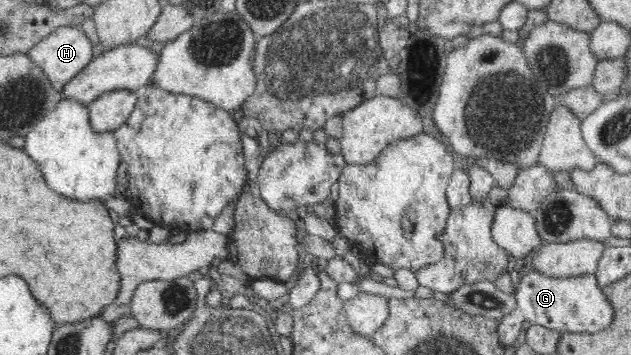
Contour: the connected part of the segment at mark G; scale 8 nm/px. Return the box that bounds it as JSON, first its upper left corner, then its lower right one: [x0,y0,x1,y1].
[514,271,614,333]

